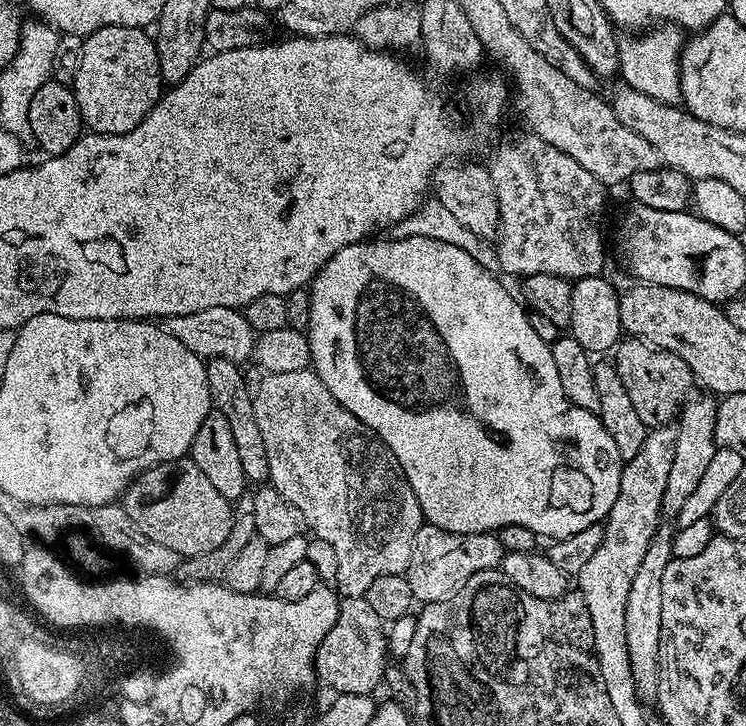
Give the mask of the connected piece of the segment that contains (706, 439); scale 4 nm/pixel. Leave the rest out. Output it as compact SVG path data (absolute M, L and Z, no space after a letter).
M712 394L693 395L684 401L678 417L678 431L674 442L674 462L670 462L670 474L666 474L666 490L662 494L661 517L679 517L682 506L686 506L690 494L698 490L698 482L710 470L710 461L718 447L715 434L717 397Z

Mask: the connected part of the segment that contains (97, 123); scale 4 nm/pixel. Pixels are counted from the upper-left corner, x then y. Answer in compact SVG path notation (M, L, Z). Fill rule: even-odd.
M106 26L91 32L84 37L82 62L70 87L76 95L85 129L104 136L117 136L134 130L162 95L155 39L145 29L130 26Z

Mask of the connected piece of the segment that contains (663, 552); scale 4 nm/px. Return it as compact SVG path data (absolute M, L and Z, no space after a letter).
M667 526L656 529L646 554L642 554L642 566L634 574L630 595L626 598L626 654L630 656L630 674L640 699L655 701L660 669L660 639L662 638L662 577L666 566L674 559L672 532Z

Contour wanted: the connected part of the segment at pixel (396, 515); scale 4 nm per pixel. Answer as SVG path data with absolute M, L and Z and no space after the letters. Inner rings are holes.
M303 368L302 370L286 370L286 374L261 371L259 375L248 380L248 389L250 390L250 402L254 406L254 419L258 422L262 442L266 442L266 458L270 462L268 480L271 487L276 488L278 494L282 494L282 498L286 498L286 502L290 502L292 505L298 506L298 510L302 510L302 518L306 518L308 523L308 532L315 539L330 542L330 546L334 546L334 555L338 558L338 574L334 581L336 591L340 593L341 597L363 596L370 590L370 582L376 581L377 578L382 578L386 574L405 575L410 566L410 554L414 550L414 534L418 534L420 525L425 523L425 519L418 506L418 498L414 494L398 458L394 458L391 450L365 424L358 422L358 418L354 418L354 414L350 414L350 410L346 410L346 406L342 406L342 402L338 402L338 398L334 398L334 394L330 394L330 390L326 390L322 378L318 378L316 372Z

